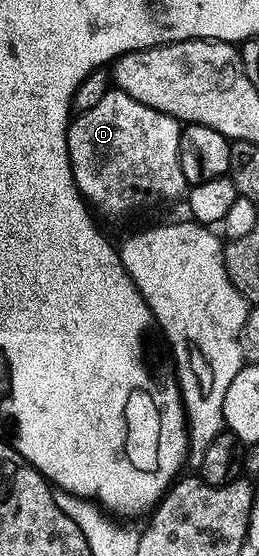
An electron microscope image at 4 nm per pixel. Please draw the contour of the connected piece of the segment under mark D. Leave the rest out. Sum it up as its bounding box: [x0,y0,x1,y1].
[67,89,186,215]

